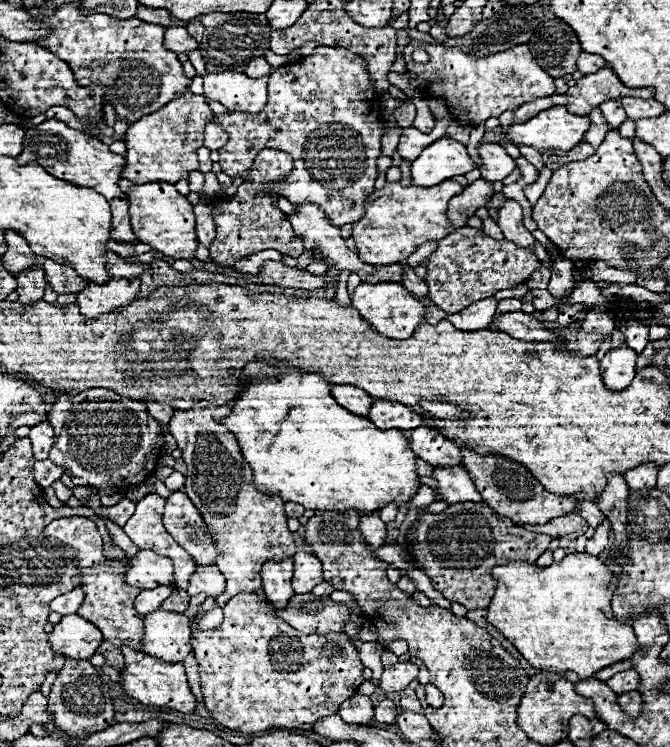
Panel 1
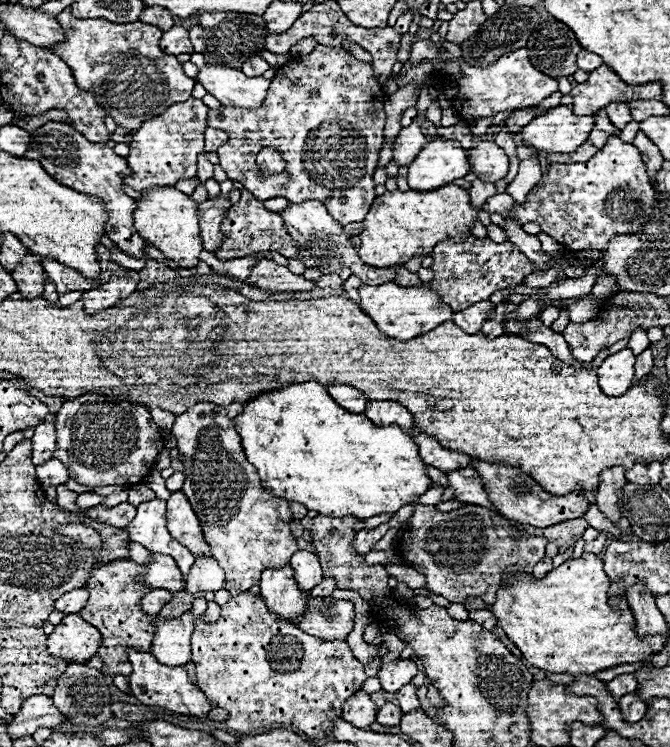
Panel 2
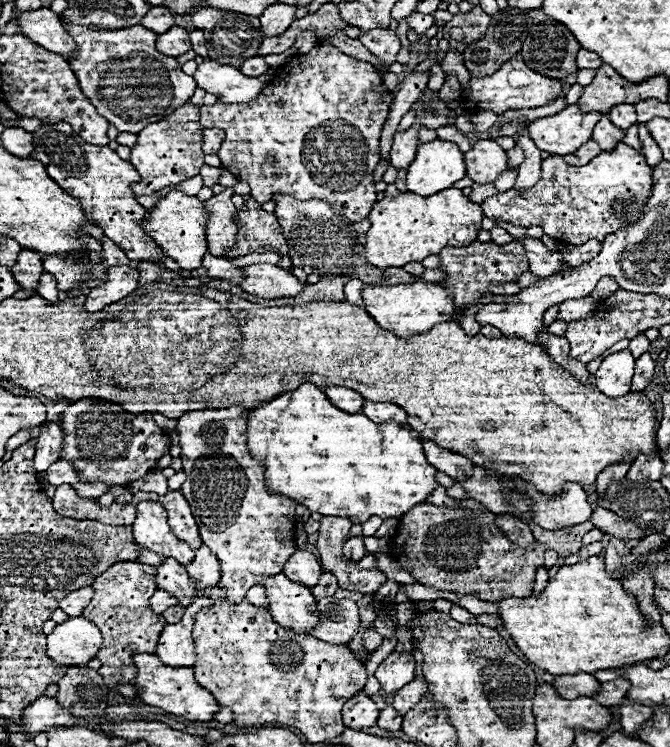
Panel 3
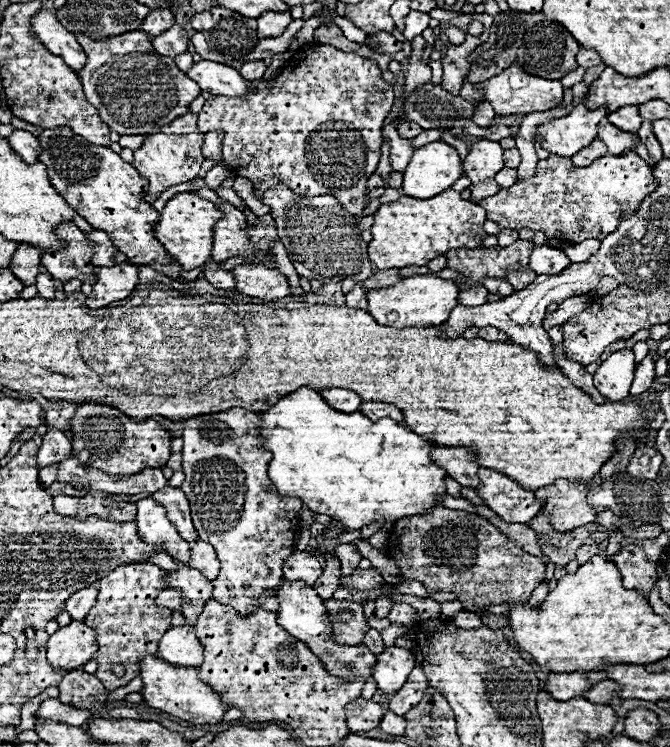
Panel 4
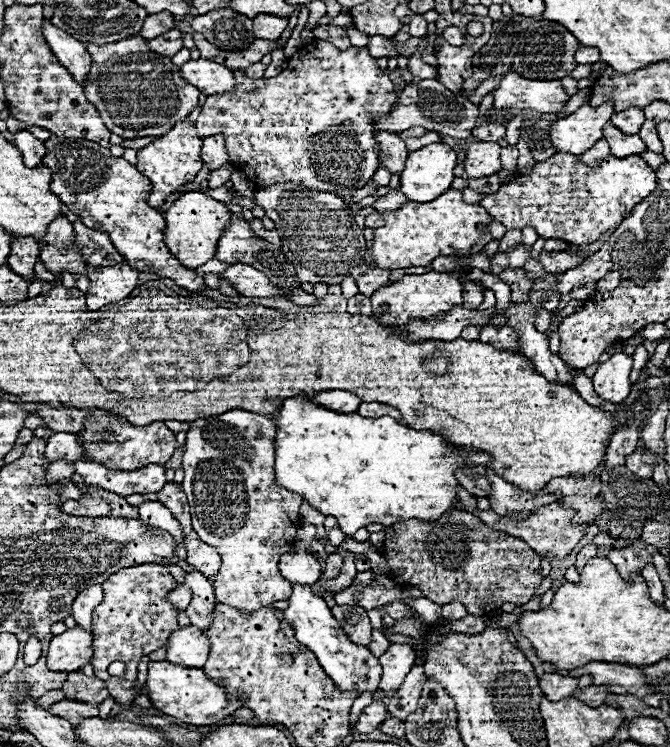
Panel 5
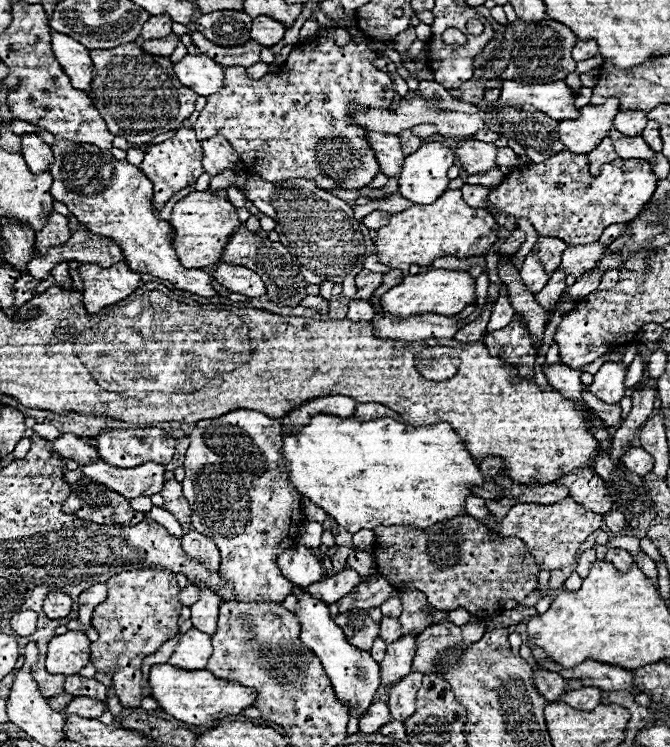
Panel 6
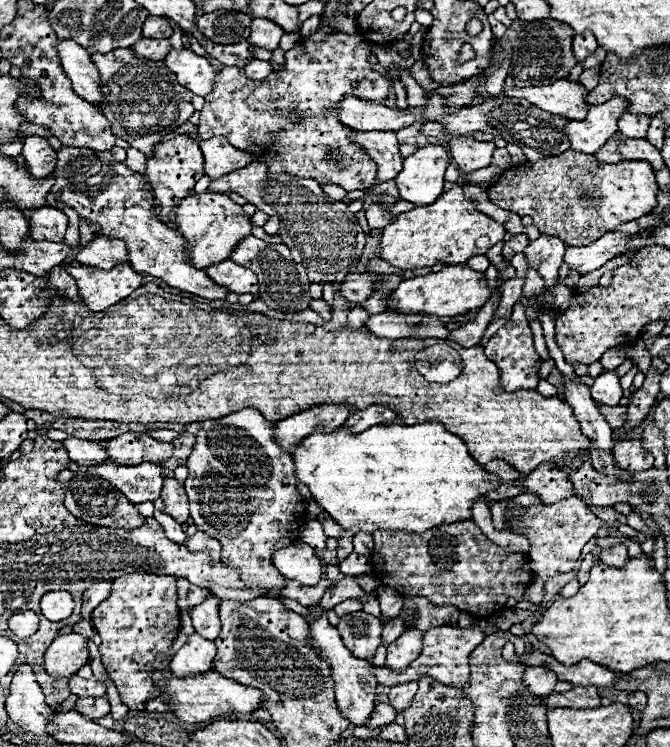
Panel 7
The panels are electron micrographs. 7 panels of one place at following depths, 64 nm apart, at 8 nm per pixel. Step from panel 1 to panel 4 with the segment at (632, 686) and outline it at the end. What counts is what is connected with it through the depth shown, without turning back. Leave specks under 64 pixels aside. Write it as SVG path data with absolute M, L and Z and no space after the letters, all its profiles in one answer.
M602 680L602 682L594 684L592 690L588 690L588 692L584 694L584 698L590 700L590 702L594 702L594 704L610 704L612 696L616 694L616 688L618 688L616 682L612 682L612 680Z

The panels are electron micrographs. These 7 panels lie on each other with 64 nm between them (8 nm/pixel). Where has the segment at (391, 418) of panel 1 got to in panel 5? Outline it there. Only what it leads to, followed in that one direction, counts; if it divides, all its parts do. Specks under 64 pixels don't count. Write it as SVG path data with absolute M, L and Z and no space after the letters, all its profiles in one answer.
M366 402L366 404L360 404L358 408L358 414L360 416L366 416L366 418L380 418L380 416L392 416L396 420L402 420L400 412L392 406L386 406L386 404L378 404L378 402Z

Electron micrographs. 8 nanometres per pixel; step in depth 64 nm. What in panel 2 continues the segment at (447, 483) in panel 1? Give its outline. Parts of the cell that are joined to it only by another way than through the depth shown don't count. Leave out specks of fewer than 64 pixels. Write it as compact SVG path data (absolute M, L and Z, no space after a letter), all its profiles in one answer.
M474 468L458 470L458 472L446 474L446 476L448 476L448 486L452 486L454 492L456 492L454 500L468 502L468 504L472 502L472 504L488 506L488 508L496 510L496 506L488 498L488 492L486 492L486 488L482 484L482 478L478 476L478 472Z

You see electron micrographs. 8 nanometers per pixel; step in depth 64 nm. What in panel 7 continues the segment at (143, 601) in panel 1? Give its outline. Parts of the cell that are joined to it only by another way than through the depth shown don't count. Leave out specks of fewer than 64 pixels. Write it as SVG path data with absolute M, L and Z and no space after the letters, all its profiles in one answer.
M190 586L190 594L188 594L188 602L192 602L192 606L204 602L208 596L212 596L210 588L204 586Z

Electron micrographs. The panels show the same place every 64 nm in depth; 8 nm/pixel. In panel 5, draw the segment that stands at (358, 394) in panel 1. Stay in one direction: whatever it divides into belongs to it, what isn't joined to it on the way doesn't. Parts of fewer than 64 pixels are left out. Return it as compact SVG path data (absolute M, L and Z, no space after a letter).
M328 390L328 392L318 392L316 396L312 396L312 402L332 410L332 412L340 412L340 414L352 414L358 410L360 406L360 398L356 398L350 392L344 390Z

